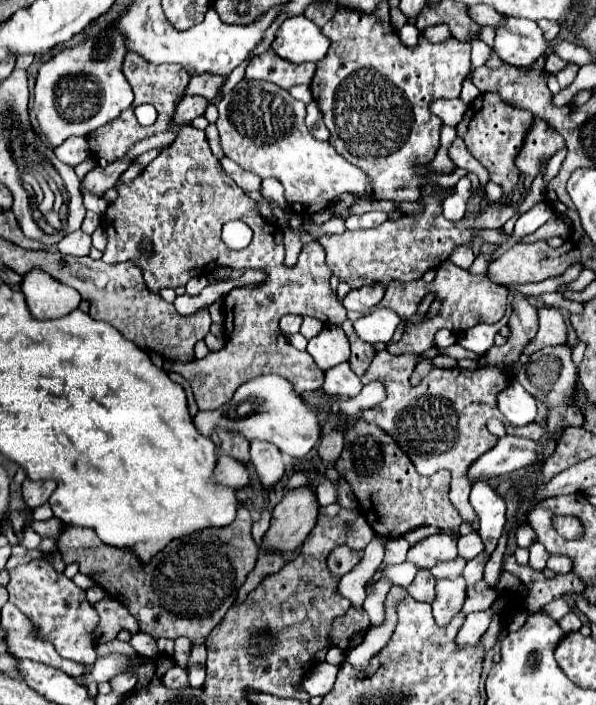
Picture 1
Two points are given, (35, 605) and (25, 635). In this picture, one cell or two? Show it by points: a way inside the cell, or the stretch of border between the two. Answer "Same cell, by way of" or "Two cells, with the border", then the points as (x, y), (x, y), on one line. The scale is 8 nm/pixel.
Two cells, with the border (8, 601), (15, 604), (32, 622), (36, 635), (41, 640), (53, 644), (59, 656), (67, 660), (73, 660), (73, 662)

